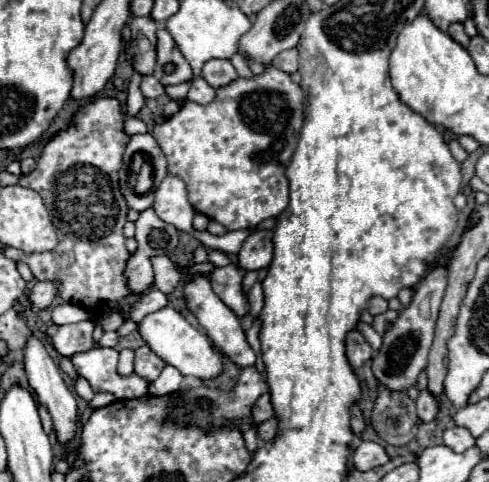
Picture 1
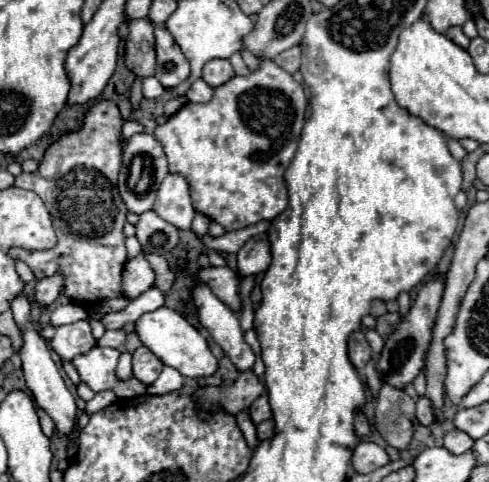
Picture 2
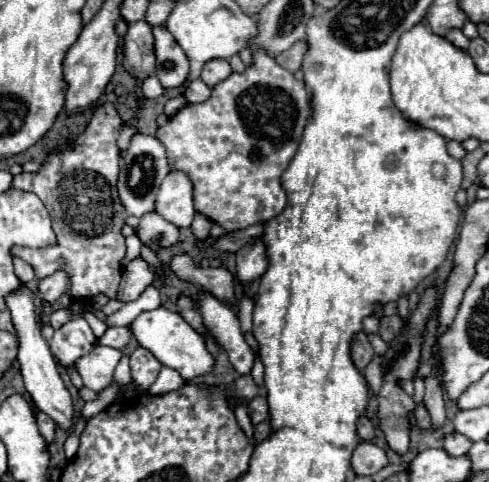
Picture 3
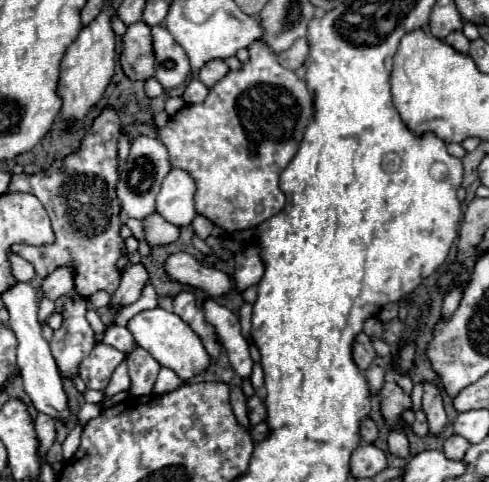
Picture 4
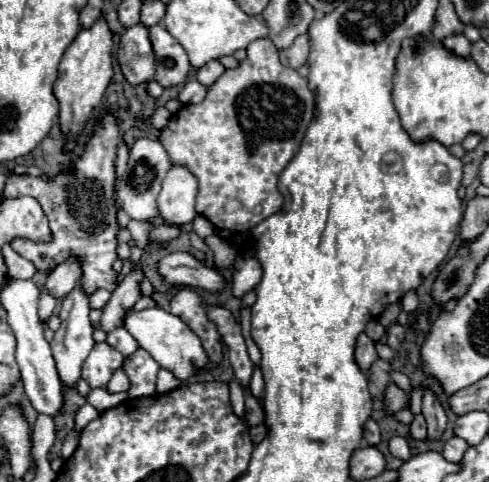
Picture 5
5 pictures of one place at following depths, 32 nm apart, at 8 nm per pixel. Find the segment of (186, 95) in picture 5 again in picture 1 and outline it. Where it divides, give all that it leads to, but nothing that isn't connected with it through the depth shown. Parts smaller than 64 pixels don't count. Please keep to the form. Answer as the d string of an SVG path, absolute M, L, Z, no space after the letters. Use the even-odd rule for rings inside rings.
M196 78L188 90L188 100L198 104L210 104L214 100L214 94L216 90L204 78Z

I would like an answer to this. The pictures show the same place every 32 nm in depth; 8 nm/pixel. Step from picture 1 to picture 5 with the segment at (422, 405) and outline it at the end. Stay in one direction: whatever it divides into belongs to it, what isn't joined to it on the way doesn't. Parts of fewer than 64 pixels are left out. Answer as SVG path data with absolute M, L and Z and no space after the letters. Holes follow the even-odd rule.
M418 414L412 424L410 424L410 436L414 440L424 440L426 438L426 422L424 422L424 416Z

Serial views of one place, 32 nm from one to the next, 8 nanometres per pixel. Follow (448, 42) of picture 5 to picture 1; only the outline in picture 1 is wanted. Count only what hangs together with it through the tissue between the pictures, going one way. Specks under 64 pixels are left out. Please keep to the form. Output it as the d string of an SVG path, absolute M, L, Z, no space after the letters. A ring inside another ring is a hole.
M452 24L450 28L448 28L448 34L452 36L452 40L456 40L460 46L468 46L468 42L470 42L470 38L466 36L466 32L464 32L464 26L462 24Z

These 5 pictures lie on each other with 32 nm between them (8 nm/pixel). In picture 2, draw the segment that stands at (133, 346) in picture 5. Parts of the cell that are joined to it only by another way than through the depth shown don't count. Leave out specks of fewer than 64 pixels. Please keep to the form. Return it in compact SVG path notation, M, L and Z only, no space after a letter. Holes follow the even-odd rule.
M106 330L106 334L98 340L98 346L120 348L124 342L126 342L126 332L124 330Z

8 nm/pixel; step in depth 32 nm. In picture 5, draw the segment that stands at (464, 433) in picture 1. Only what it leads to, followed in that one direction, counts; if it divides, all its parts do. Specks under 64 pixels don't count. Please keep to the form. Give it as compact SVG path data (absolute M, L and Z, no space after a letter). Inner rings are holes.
M454 436L454 438L450 438L450 440L444 444L442 456L444 456L448 462L454 462L454 464L458 464L458 462L462 460L462 456L464 456L464 452L466 452L466 450L468 450L468 444L466 444L466 440L462 440L462 438Z

